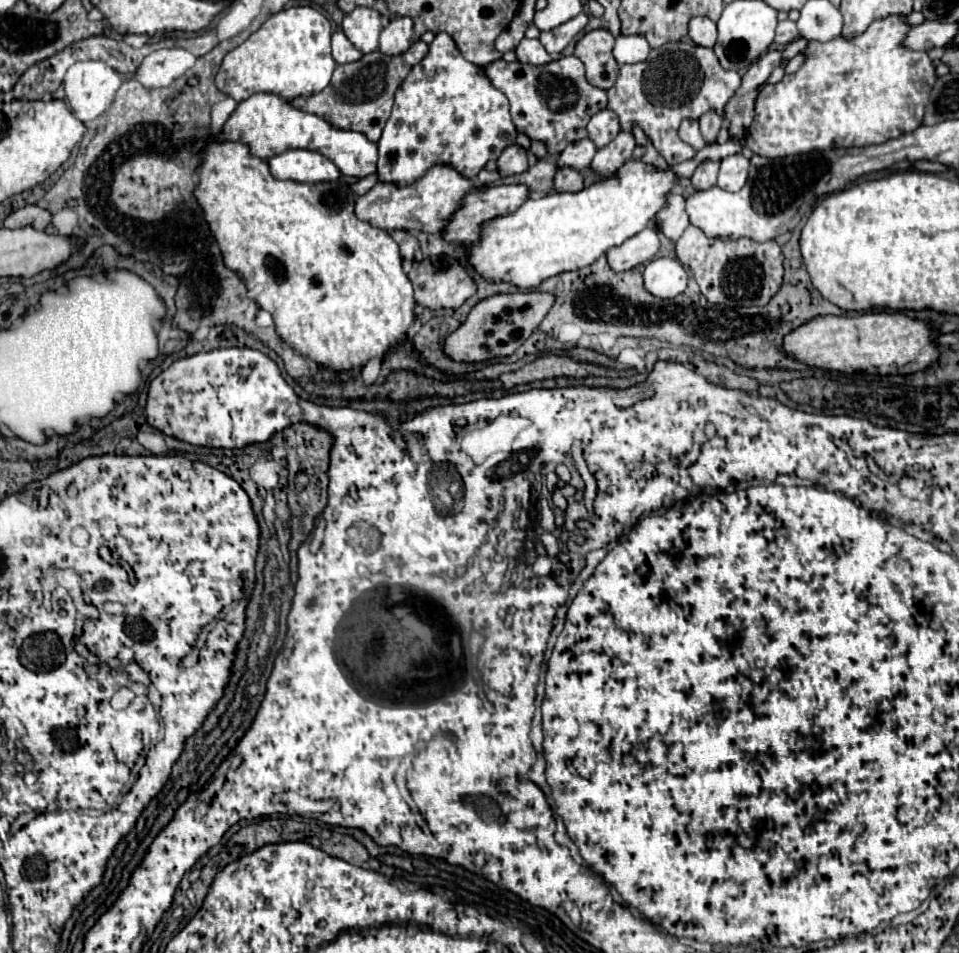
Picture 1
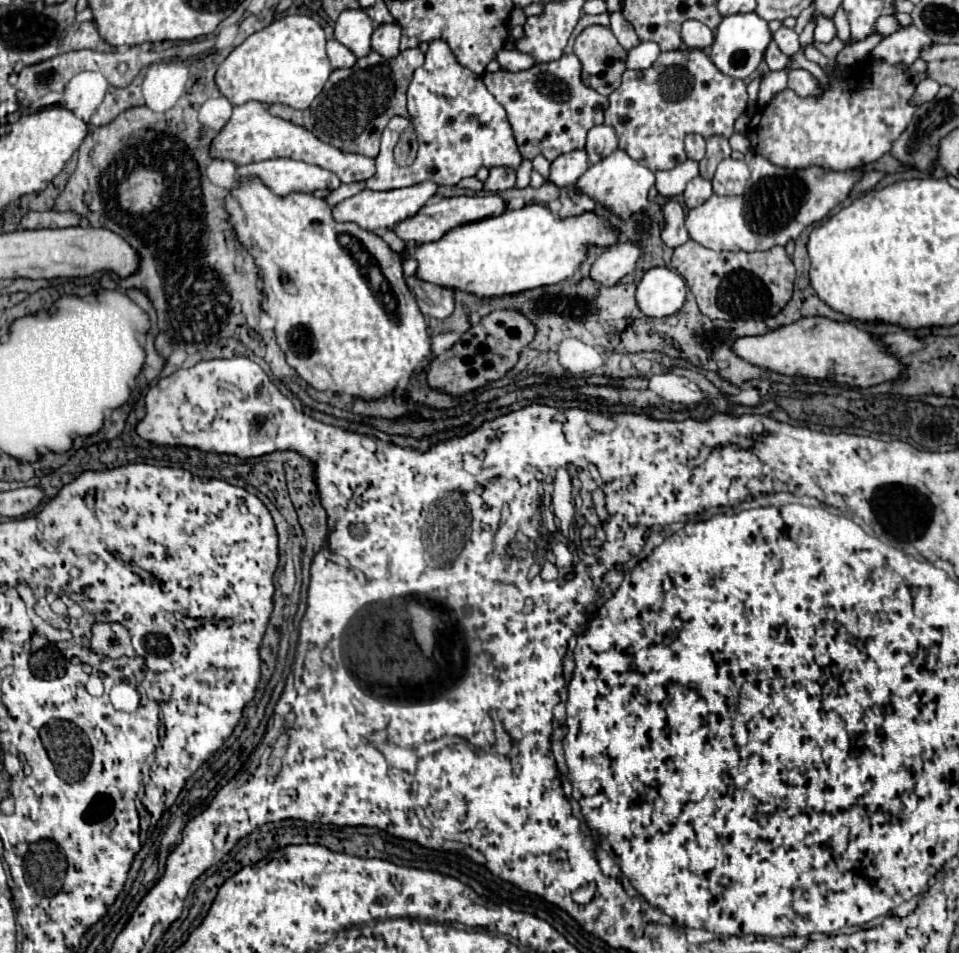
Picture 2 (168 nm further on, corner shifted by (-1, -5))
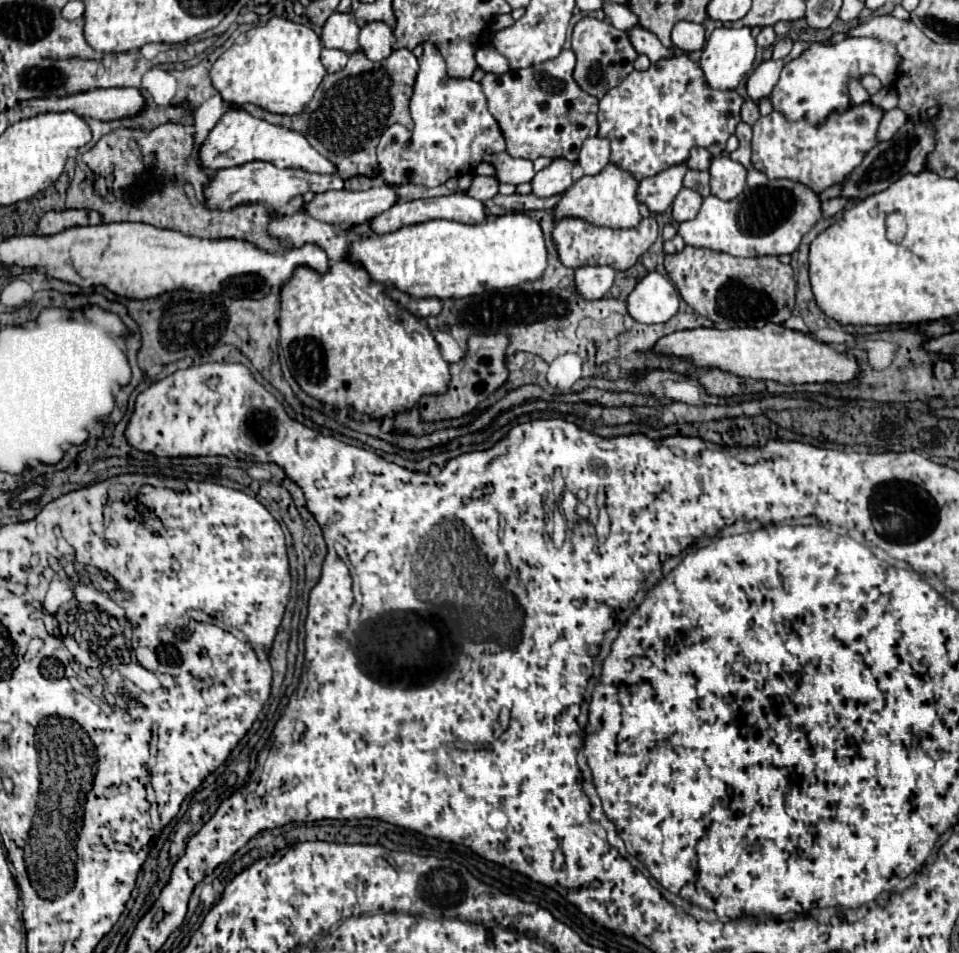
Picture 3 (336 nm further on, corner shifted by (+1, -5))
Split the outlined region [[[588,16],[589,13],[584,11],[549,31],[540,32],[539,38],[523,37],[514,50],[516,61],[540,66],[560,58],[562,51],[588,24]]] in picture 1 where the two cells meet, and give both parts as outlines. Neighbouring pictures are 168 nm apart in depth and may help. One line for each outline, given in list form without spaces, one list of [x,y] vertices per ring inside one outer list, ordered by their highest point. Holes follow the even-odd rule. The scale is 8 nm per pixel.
[[[584,11],[549,31],[540,32],[539,41],[541,41],[542,47],[545,47],[547,53],[551,55],[551,58],[560,58],[562,51],[588,24],[588,16],[589,13]]]
[[[527,36],[523,37],[514,51],[517,56],[516,61],[530,65],[546,65],[553,59],[551,55],[547,53],[545,47],[542,47],[539,38],[527,39]]]

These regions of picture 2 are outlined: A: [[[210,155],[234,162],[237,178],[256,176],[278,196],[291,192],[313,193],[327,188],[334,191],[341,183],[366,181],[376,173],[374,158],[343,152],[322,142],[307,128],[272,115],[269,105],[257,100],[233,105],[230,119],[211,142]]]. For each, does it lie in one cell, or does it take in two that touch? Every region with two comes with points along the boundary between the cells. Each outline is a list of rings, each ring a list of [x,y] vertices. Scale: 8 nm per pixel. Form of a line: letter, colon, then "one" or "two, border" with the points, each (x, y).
A: two, border (237, 167), (246, 163), (274, 157), (291, 157), (315, 163), (329, 169), (341, 182)

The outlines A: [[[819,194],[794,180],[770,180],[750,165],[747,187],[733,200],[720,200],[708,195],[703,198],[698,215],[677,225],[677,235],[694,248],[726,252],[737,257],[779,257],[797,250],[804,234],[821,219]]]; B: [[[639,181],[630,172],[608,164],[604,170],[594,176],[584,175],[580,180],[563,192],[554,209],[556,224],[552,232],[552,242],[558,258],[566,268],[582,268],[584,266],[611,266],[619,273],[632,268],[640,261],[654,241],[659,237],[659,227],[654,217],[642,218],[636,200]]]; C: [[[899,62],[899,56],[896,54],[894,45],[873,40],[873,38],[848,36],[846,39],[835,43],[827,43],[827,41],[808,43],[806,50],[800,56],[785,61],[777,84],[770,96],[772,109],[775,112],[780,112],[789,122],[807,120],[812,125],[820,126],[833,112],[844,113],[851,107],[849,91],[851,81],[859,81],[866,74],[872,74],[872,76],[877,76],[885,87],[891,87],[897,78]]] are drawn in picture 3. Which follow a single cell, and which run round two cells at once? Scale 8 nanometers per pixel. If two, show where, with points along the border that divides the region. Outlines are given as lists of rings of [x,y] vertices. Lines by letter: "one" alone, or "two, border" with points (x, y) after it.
A: one
B: two, border (643, 219), (636, 225), (625, 228), (599, 226), (574, 216), (565, 216), (556, 221)
C: one

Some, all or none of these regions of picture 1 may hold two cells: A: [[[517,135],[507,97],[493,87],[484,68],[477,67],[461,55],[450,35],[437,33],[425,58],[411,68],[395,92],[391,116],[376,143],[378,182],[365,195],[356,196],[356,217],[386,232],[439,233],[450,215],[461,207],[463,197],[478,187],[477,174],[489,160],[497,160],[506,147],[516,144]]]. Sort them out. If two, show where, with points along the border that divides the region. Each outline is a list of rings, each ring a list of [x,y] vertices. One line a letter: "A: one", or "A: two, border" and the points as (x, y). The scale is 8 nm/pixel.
A: two, border (475, 181), (459, 174), (449, 164), (436, 164), (405, 186), (378, 182)

